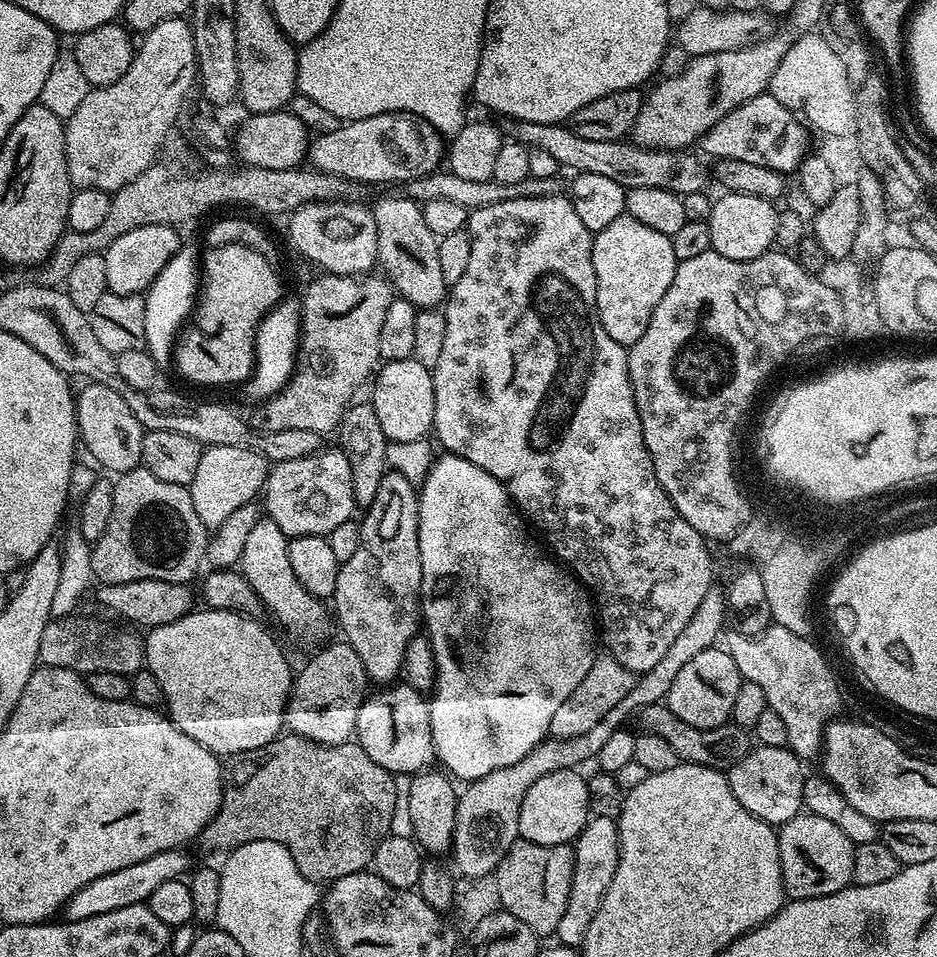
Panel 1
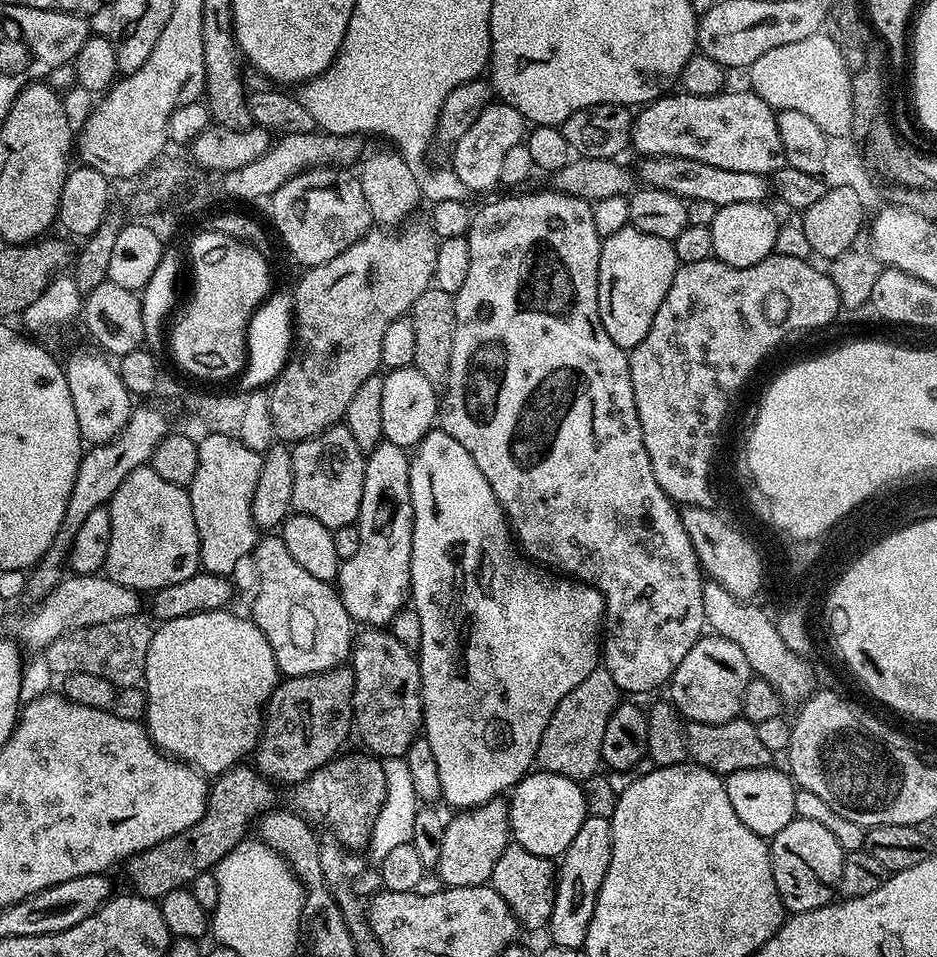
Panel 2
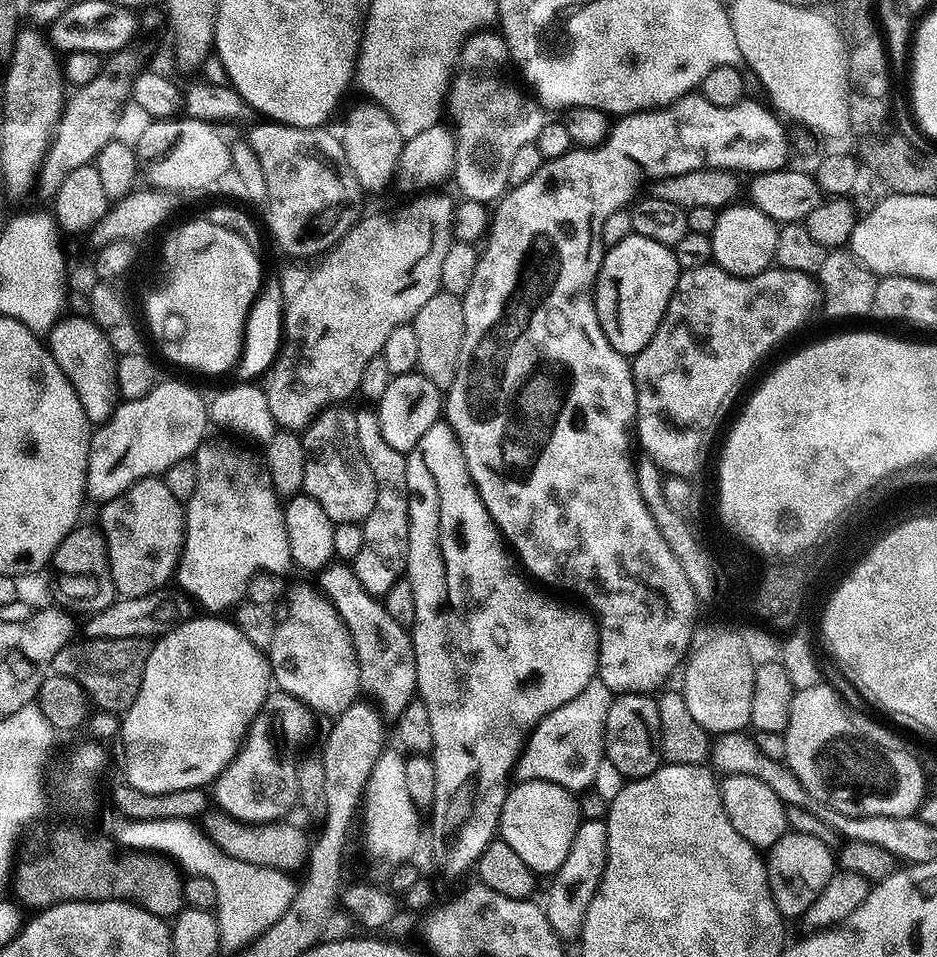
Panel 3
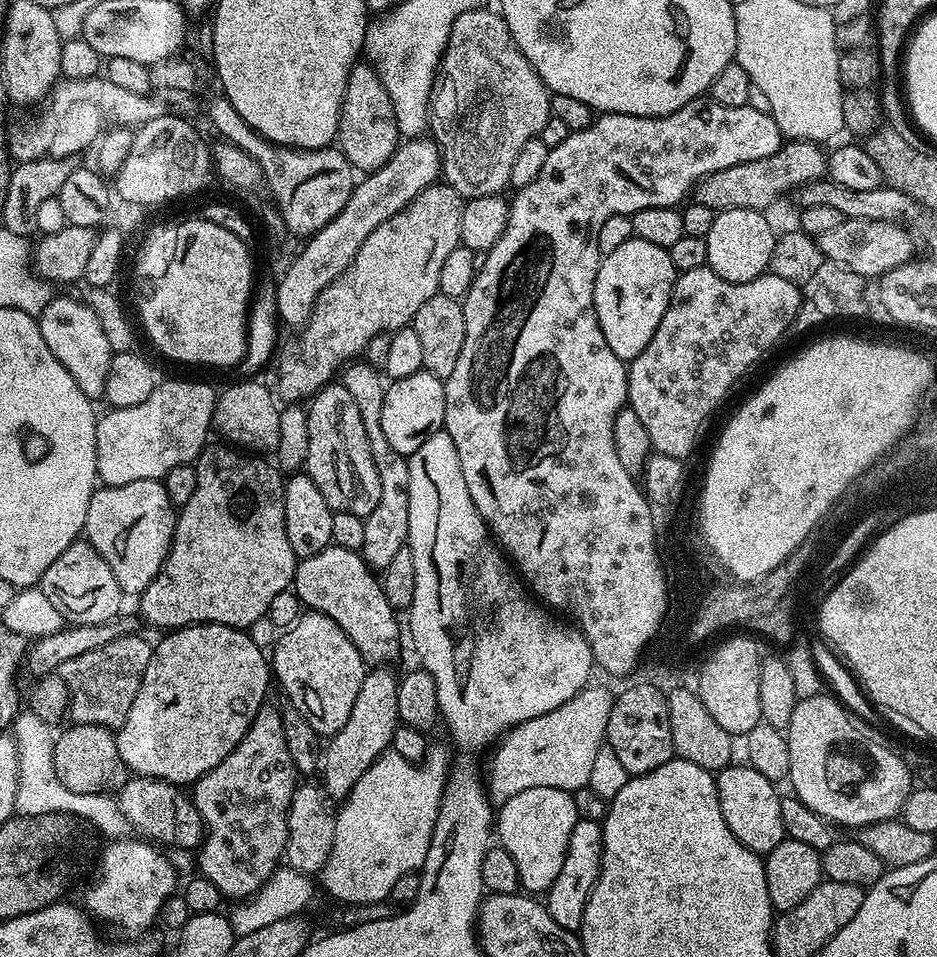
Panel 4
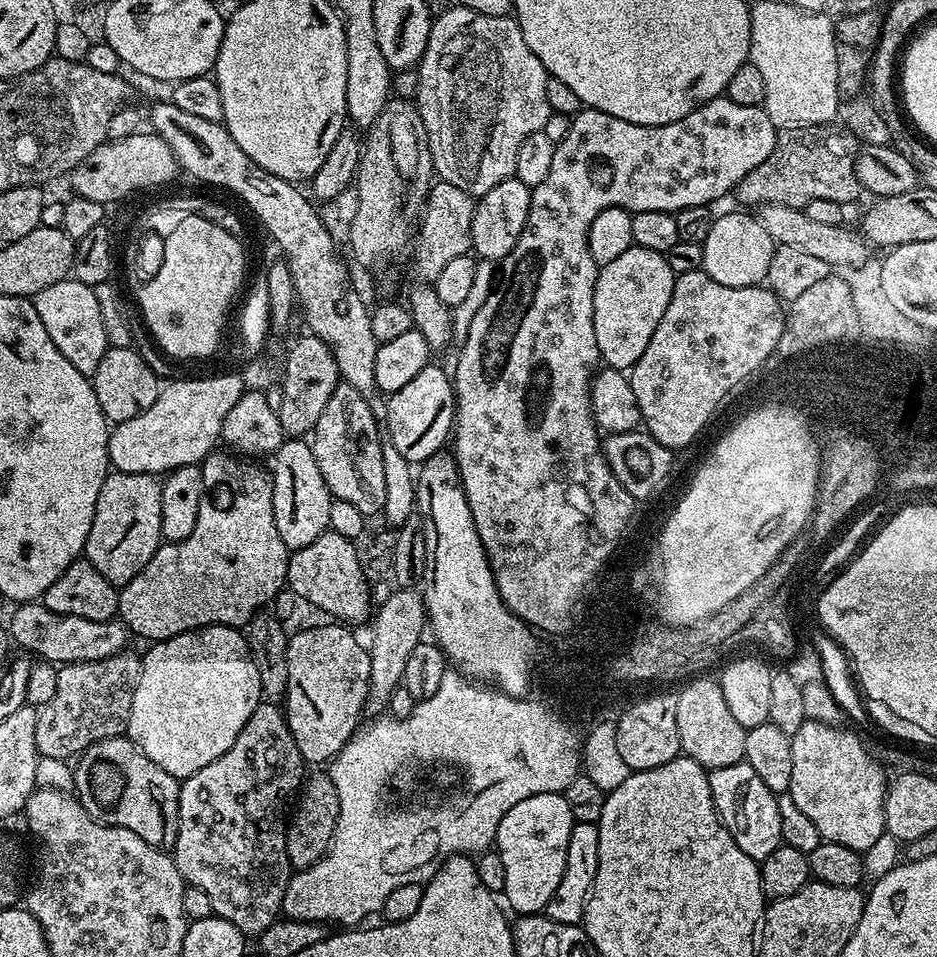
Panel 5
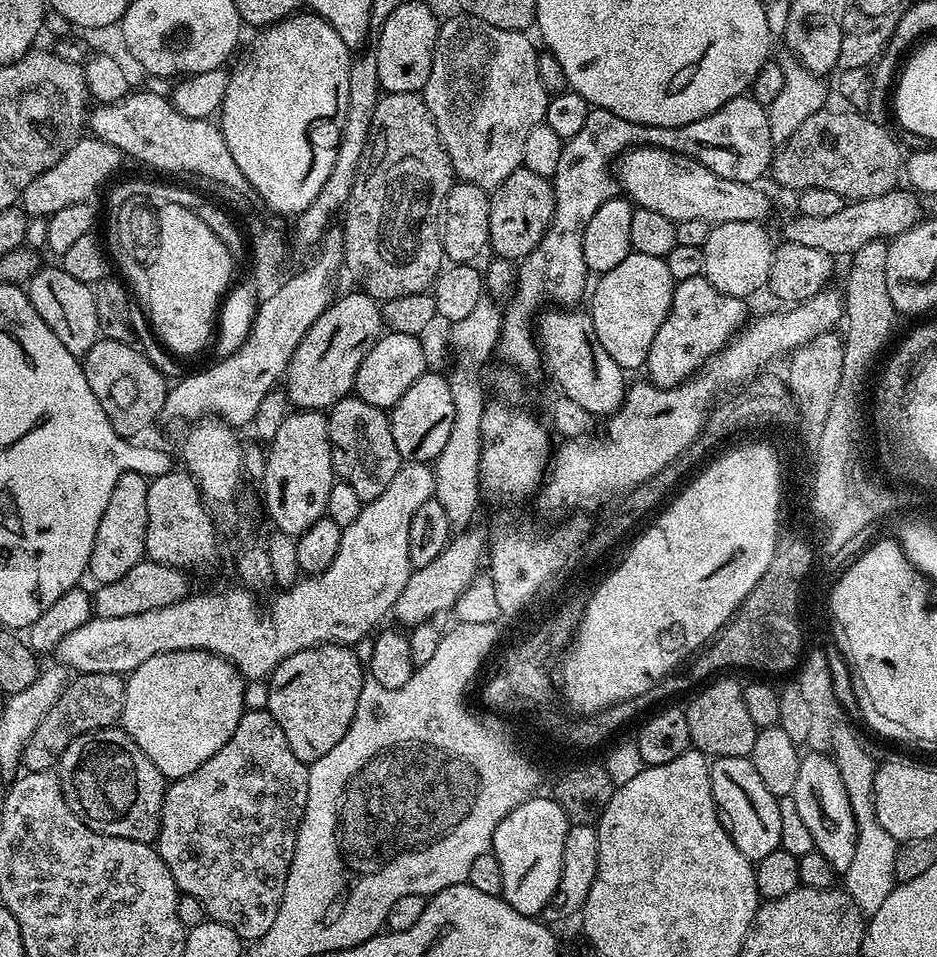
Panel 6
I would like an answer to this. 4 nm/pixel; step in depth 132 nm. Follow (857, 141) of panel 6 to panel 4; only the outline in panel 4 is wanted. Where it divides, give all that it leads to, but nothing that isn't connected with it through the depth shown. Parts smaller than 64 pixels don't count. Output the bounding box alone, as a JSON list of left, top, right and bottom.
[694,140,828,212]

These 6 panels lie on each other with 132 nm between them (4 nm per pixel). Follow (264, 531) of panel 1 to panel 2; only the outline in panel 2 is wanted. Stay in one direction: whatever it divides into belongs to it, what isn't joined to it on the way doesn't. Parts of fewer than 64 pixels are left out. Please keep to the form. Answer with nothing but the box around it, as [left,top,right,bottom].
[250,534,354,677]

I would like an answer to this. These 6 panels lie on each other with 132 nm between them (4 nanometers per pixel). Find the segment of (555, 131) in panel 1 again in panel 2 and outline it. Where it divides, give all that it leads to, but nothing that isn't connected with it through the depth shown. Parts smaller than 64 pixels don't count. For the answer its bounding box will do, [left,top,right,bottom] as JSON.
[638,156,770,208]

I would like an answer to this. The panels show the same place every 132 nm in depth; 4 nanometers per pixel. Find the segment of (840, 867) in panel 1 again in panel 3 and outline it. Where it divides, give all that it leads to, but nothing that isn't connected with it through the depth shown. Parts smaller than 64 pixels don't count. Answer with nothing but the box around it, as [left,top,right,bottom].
[766,830,838,918]

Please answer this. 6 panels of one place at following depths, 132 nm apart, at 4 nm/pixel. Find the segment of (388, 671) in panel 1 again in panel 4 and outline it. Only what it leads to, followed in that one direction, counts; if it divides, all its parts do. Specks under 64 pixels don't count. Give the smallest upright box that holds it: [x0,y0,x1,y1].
[342,362,410,570]

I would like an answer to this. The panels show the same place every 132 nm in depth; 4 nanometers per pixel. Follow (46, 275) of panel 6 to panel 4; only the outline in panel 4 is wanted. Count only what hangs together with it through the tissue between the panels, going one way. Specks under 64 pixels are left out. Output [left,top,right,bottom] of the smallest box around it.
[39,295,113,402]

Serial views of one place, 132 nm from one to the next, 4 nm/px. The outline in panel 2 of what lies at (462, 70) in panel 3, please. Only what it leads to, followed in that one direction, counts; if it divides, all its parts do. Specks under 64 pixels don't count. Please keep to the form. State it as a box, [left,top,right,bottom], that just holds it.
[450,102,526,193]

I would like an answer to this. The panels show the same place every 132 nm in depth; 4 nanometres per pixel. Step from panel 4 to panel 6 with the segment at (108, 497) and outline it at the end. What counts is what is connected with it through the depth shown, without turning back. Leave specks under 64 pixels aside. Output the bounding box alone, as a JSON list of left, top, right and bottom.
[87,472,149,585]

